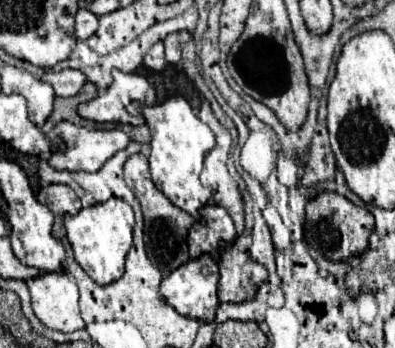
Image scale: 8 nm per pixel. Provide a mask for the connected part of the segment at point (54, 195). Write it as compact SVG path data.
M48 185L40 191L38 199L48 205L52 209L52 213L56 215L56 223L54 223L54 233L58 233L62 229L62 217L66 213L76 215L82 205L78 195L68 187L68 185Z

